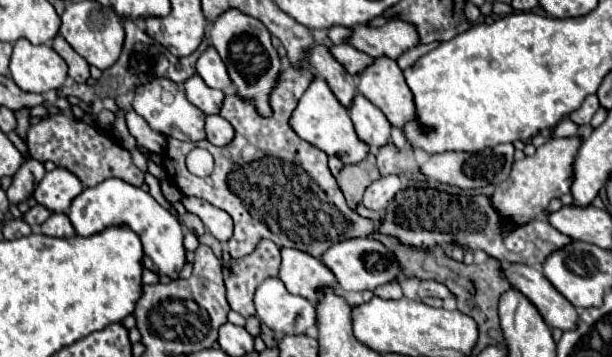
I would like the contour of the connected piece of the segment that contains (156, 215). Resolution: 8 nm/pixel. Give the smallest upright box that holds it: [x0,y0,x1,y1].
[69,177,185,279]

